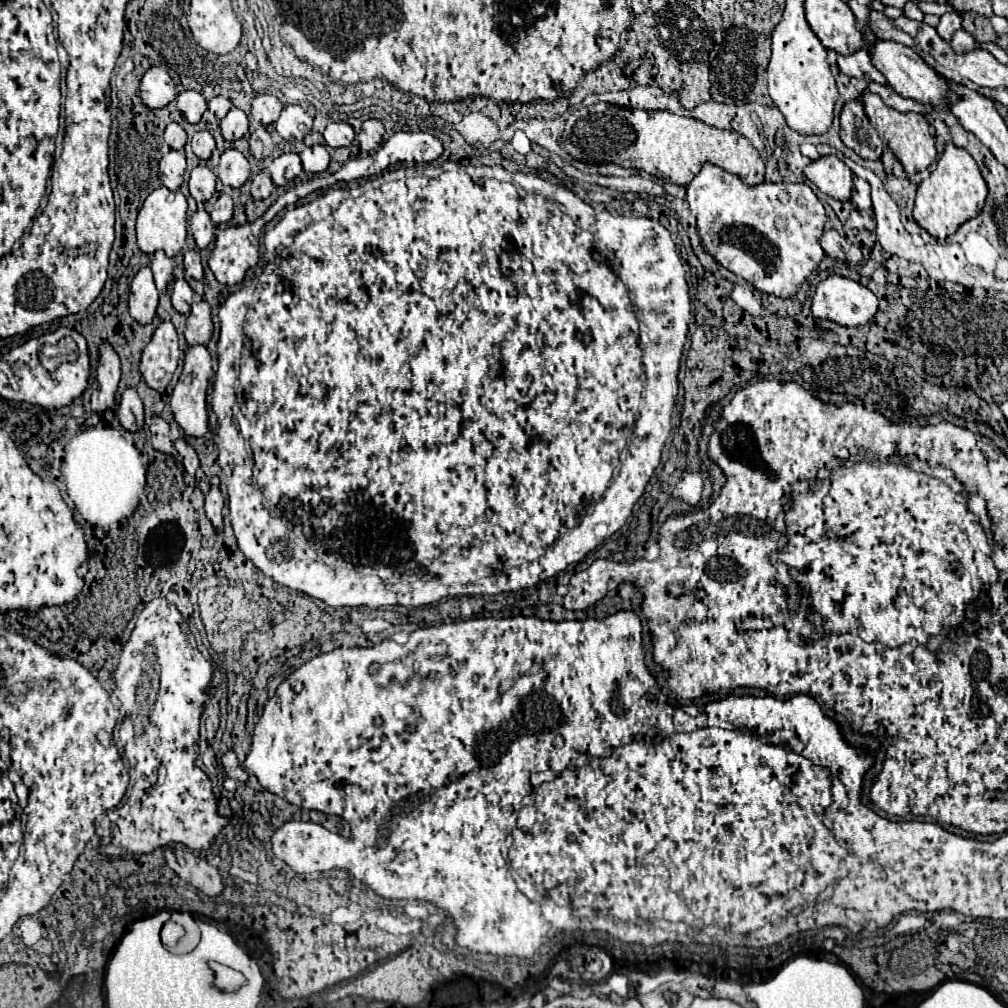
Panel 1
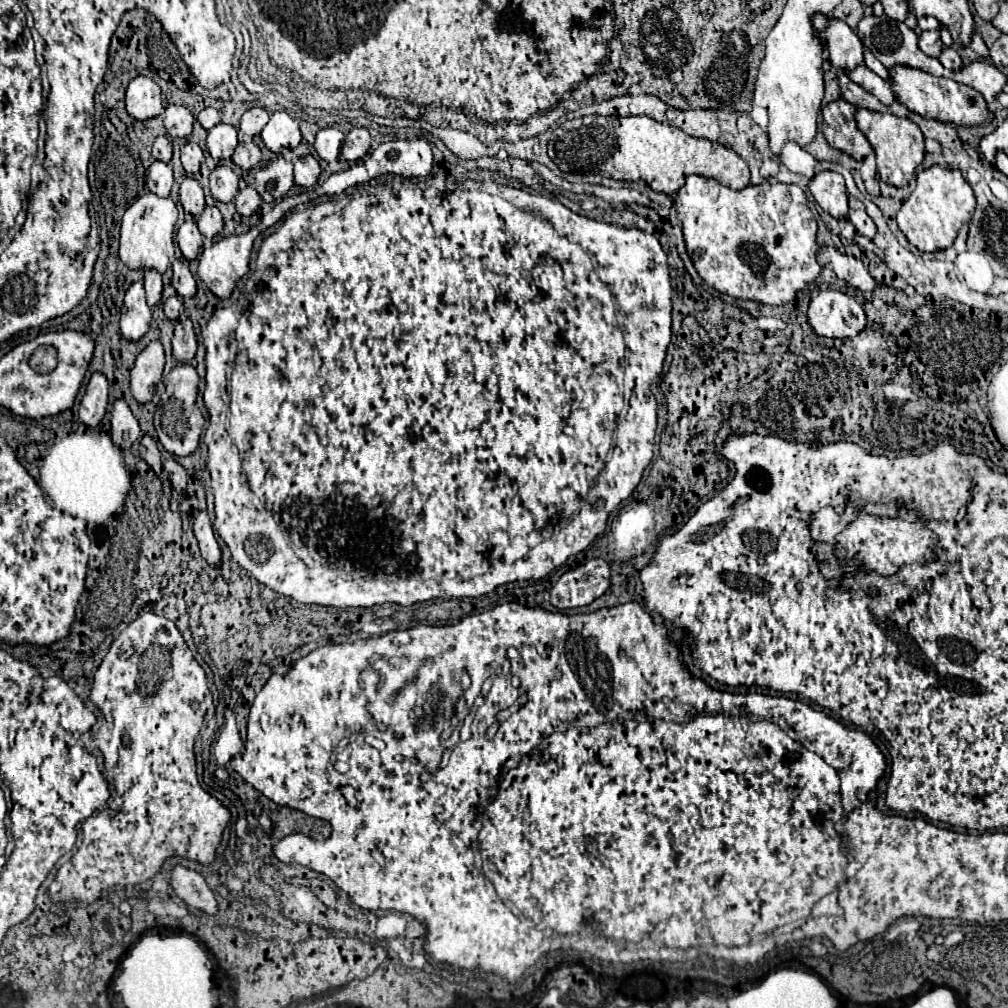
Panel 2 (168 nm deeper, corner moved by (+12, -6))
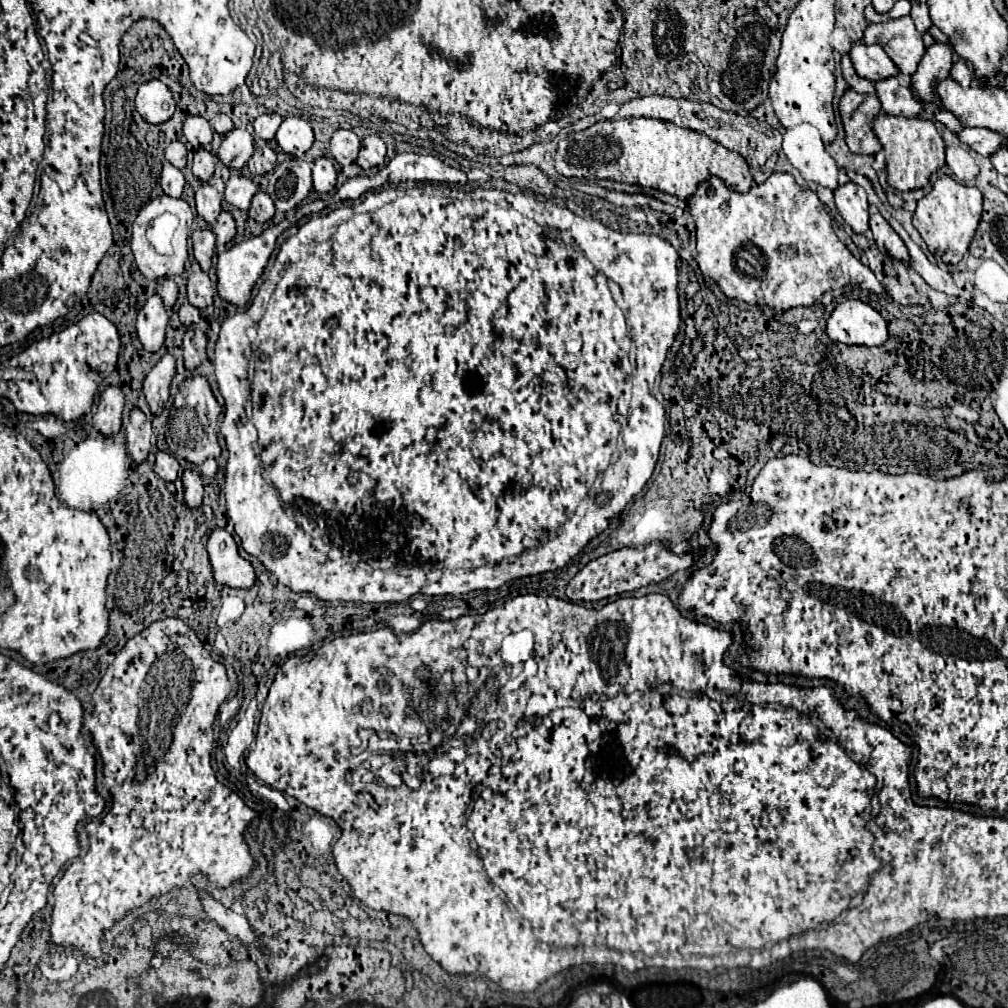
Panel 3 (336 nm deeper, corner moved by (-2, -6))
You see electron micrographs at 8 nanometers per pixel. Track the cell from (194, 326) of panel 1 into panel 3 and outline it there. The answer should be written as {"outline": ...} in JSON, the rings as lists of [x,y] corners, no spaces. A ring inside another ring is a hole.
{"outline":[[[189,327],[183,338],[183,361],[186,369],[193,371],[207,360],[207,337],[200,329]]]}

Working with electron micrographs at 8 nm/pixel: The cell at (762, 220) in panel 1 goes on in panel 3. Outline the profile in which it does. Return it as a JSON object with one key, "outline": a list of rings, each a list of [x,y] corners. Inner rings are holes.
{"outline":[[[772,173],[762,185],[754,183],[748,193],[736,193],[728,189],[722,179],[712,175],[698,185],[696,193],[686,203],[696,221],[696,263],[700,271],[712,277],[722,293],[730,299],[768,305],[776,311],[784,311],[800,305],[812,305],[826,291],[844,285],[860,285],[862,289],[874,293],[880,293],[884,289],[870,267],[854,259],[846,245],[840,243],[832,229],[832,219],[818,195],[810,189],[800,187],[790,173]]]}

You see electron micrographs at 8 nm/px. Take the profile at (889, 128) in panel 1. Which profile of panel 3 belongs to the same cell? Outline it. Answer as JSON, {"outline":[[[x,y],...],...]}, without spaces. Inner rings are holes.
{"outline":[[[880,113],[874,119],[874,133],[882,143],[886,155],[888,183],[898,191],[924,189],[930,183],[930,175],[944,165],[944,141],[936,125],[922,117],[896,117]]]}

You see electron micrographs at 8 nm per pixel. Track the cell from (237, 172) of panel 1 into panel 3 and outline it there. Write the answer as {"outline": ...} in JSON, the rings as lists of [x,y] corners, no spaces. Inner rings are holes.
{"outline":[[[232,173],[228,183],[226,183],[226,201],[242,211],[248,211],[250,207],[250,199],[252,195],[258,191],[258,187],[254,185],[254,181],[246,175],[240,175],[240,173]]]}

